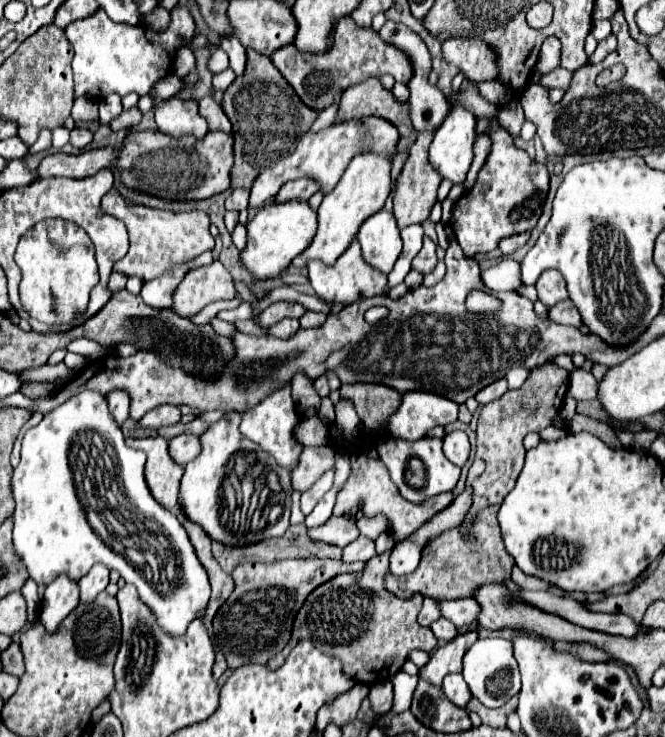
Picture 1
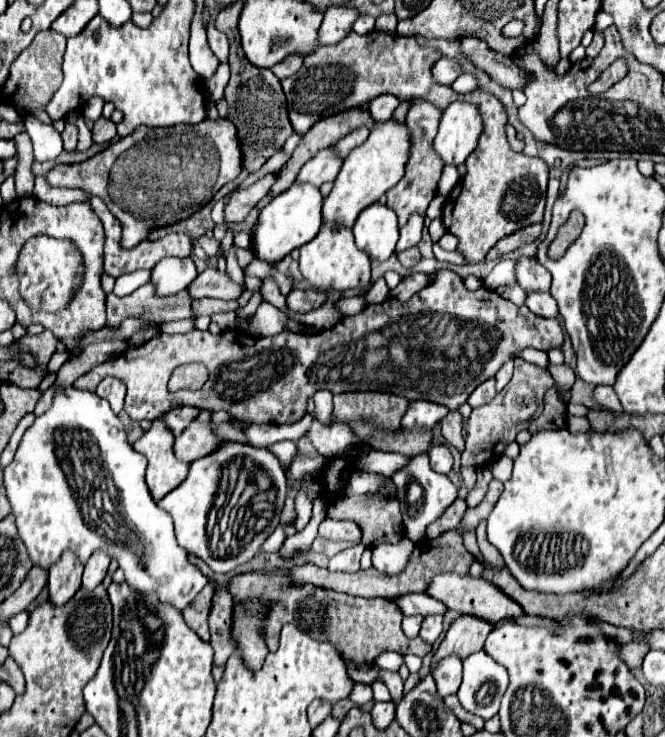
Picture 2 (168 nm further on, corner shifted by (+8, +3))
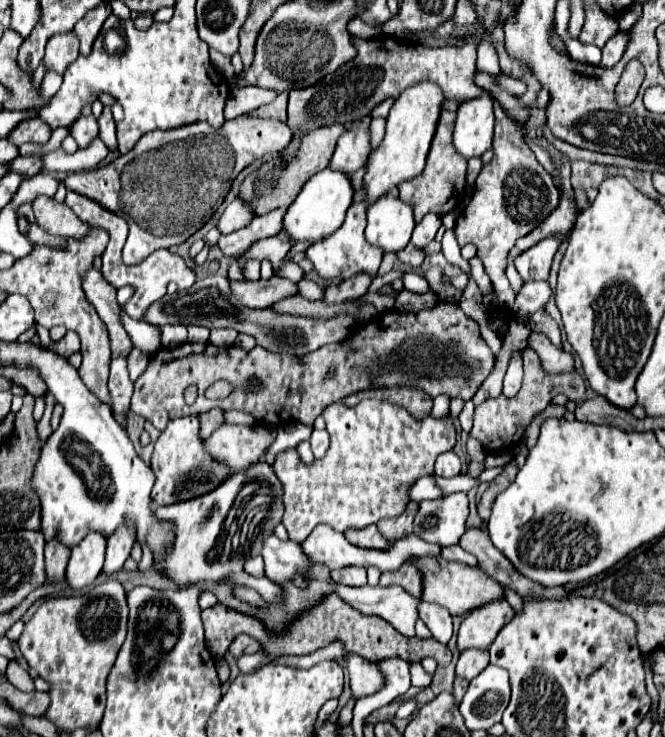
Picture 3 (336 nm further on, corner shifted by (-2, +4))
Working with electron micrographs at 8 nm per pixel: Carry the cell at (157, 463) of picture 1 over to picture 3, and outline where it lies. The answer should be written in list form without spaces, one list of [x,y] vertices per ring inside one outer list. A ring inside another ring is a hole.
[[[185,416],[169,420],[167,428],[155,442],[151,470],[155,474],[155,486],[151,490],[151,500],[159,506],[169,506],[177,502],[185,502],[191,498],[199,498],[207,492],[213,492],[219,484],[223,484],[233,470],[221,462],[217,462],[205,448],[203,438],[199,436],[199,418]]]

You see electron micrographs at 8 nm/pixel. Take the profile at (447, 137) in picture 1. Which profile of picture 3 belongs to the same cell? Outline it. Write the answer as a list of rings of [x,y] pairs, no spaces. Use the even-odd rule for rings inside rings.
[[[489,94],[467,100],[457,110],[453,142],[465,158],[481,156],[493,142],[493,100]]]

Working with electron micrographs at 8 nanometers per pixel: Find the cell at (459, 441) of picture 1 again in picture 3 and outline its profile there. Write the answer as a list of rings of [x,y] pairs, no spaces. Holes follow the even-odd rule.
[[[447,452],[447,454],[441,454],[435,462],[435,474],[437,476],[443,476],[443,478],[453,478],[461,472],[461,460],[455,452]]]

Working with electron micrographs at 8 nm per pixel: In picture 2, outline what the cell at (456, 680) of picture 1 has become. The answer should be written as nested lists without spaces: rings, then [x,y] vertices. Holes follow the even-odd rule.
[[[453,657],[445,659],[441,663],[441,667],[433,669],[431,671],[435,683],[437,683],[437,691],[441,697],[447,697],[447,695],[455,695],[457,693],[457,687],[461,685],[461,661]]]

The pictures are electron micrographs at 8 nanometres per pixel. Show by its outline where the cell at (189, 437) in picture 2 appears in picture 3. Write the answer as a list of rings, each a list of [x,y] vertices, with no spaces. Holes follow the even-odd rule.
[[[223,424],[209,440],[205,440],[205,446],[215,460],[231,466],[237,472],[245,472],[263,458],[265,450],[275,442],[275,436],[275,426],[259,424],[249,428]]]

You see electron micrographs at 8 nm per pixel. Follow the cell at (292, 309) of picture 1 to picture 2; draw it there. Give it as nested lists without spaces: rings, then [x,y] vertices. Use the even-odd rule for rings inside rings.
[[[293,289],[287,295],[287,309],[295,313],[307,313],[317,309],[327,301],[327,295],[321,291],[321,303],[319,303],[319,291],[317,289]]]

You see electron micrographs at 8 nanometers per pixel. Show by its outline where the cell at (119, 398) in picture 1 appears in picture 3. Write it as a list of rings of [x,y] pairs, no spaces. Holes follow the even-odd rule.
[[[117,356],[117,358],[111,360],[109,392],[111,392],[111,398],[113,398],[115,414],[127,412],[129,410],[129,402],[131,402],[131,394],[133,394],[133,382],[129,378],[127,358],[125,356]]]

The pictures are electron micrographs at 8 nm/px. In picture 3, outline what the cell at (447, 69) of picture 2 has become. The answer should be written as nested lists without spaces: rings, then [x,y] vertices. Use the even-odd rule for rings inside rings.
[[[495,26],[487,28],[487,38],[485,38],[487,44],[481,44],[481,46],[479,46],[477,68],[479,68],[479,70],[487,70],[489,74],[495,74],[495,76],[497,76],[497,70],[501,70],[501,68],[499,68],[497,50],[495,50],[495,46],[493,46],[493,42],[491,42],[491,34],[489,34],[493,28],[495,28]]]

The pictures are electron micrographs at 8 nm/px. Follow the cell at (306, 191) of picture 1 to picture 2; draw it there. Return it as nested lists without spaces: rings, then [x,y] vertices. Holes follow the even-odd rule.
[[[323,149],[313,159],[309,159],[301,171],[297,173],[295,183],[309,183],[315,187],[321,187],[325,181],[333,181],[337,177],[337,171],[341,169],[341,157],[333,155],[333,151]]]

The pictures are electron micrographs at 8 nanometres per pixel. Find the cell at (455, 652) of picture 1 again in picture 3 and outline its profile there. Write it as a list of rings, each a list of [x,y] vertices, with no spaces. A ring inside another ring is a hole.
[[[499,598],[495,602],[475,608],[463,620],[463,624],[459,628],[459,638],[457,638],[459,650],[489,648],[489,644],[499,634],[501,626],[505,626],[513,616],[515,616],[515,612],[505,598]]]

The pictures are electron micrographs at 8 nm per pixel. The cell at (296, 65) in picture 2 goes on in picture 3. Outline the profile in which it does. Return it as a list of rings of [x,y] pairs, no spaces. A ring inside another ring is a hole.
[[[247,86],[247,88],[235,90],[225,106],[227,120],[233,120],[243,114],[251,114],[253,110],[257,110],[263,104],[273,102],[275,98],[277,98],[277,94],[273,90],[265,90],[265,88],[257,88],[257,86]]]

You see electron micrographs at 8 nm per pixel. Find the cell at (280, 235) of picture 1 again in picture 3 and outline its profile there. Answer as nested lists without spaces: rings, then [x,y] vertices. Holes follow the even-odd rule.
[[[325,168],[317,172],[311,180],[307,180],[307,186],[303,186],[297,200],[287,210],[285,220],[283,220],[283,232],[295,242],[305,242],[305,240],[319,242],[319,238],[333,234],[343,224],[345,212],[351,206],[351,202],[353,202],[351,176],[339,170]]]

